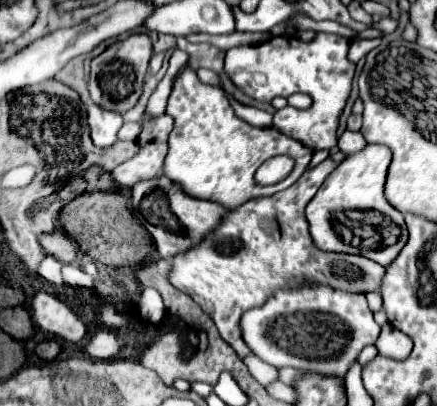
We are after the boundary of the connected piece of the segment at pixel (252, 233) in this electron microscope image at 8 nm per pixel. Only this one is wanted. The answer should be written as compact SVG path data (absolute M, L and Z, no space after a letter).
M325 159L315 169L303 173L289 189L271 197L251 199L237 209L227 211L225 219L205 235L201 243L171 259L171 271L167 275L169 283L187 293L215 321L219 335L237 351L239 357L249 353L249 347L241 341L241 311L263 305L265 297L269 297L273 289L285 287L285 281L307 277L337 285L337 289L351 293L379 291L385 267L359 255L321 253L309 237L305 205L317 193L325 175L329 175L333 167L335 163Z

